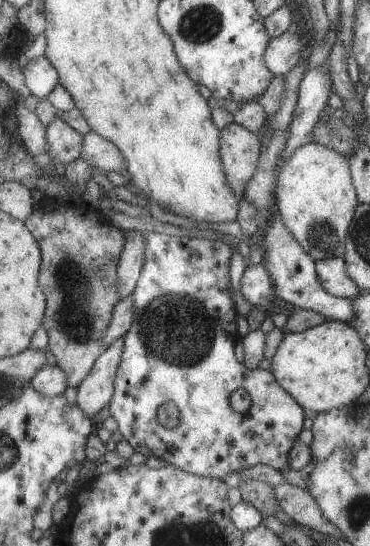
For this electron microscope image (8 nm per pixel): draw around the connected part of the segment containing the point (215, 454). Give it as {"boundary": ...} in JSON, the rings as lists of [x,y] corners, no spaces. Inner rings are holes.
{"boundary":[[[145,232],[145,265],[139,276],[136,288],[133,292],[133,301],[135,301],[135,317],[129,331],[125,334],[125,349],[121,356],[121,363],[114,379],[114,393],[109,404],[110,415],[118,423],[118,429],[134,451],[150,457],[161,457],[167,464],[175,465],[181,470],[195,474],[196,476],[209,477],[209,479],[225,480],[227,475],[237,473],[245,467],[251,467],[257,464],[265,464],[284,471],[291,469],[289,465],[289,450],[293,447],[295,439],[301,433],[303,421],[305,421],[305,411],[303,407],[287,393],[273,372],[261,368],[249,369],[244,363],[240,363],[235,357],[235,346],[241,340],[237,331],[237,310],[233,303],[232,289],[230,286],[230,265],[233,250],[225,243],[217,240],[207,240],[205,238],[189,238],[170,236],[168,234],[156,234],[155,232]],[[243,389],[251,397],[250,408],[245,413],[234,411],[230,404],[230,397],[233,392]],[[165,402],[173,402],[179,408],[179,425],[172,429],[163,427],[158,422],[157,411]]]}

